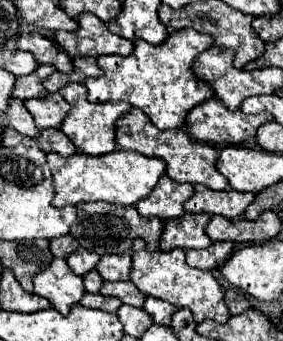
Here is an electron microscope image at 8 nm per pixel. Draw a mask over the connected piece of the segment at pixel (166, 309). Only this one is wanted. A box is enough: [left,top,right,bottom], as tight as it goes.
[142,297,176,325]

